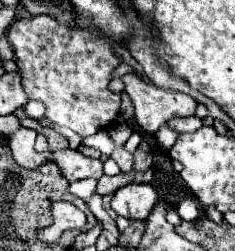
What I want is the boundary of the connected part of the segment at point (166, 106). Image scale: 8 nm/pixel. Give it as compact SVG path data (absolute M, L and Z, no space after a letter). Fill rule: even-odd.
M123 75L125 93L133 101L135 107L135 123L145 133L155 133L161 125L165 125L173 117L189 117L195 113L197 103L183 93L163 91L153 83L143 83L137 75Z

